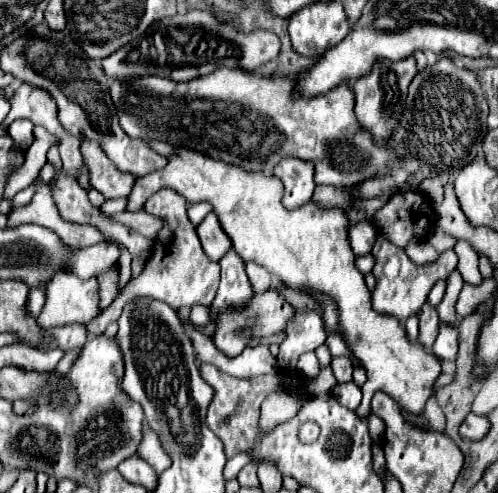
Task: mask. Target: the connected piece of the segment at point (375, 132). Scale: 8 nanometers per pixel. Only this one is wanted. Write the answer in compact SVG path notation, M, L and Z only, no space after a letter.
M408 57L402 59L400 63L388 63L388 61L380 61L376 63L376 67L372 69L370 75L366 75L364 79L358 79L354 83L354 95L356 95L356 117L362 129L366 129L372 135L372 141L388 141L406 107L406 97L408 97L408 85L412 83L412 79L418 75L418 67L416 67L416 59Z

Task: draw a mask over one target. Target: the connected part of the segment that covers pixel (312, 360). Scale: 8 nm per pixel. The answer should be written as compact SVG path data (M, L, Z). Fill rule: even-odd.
M308 351L308 353L300 355L300 359L298 359L298 369L300 369L300 373L302 373L306 379L312 379L312 377L318 375L320 363L318 363L316 355L314 355L312 351Z

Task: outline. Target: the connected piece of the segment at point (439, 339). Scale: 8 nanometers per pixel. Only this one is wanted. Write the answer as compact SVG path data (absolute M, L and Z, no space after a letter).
M440 321L438 323L438 335L436 335L436 341L434 341L432 349L440 359L454 361L456 359L456 349L458 349L458 329L450 323Z

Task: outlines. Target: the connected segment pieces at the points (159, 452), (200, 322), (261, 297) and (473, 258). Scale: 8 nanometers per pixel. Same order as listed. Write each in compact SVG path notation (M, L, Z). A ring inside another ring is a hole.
M146 427L142 431L142 441L140 441L136 453L138 453L138 457L142 457L144 461L150 463L150 467L156 471L156 475L160 475L172 463L172 459L168 457L168 453L164 451L164 447L160 443L160 437L150 427Z
M194 305L194 307L192 307L192 313L190 313L190 319L192 319L194 325L206 327L206 325L210 325L210 315L208 315L208 313L210 313L208 307L204 307L204 305Z
M274 287L262 291L262 293L254 293L254 297L250 299L248 307L242 307L240 311L234 307L228 307L226 311L222 311L216 317L216 331L214 331L214 345L226 353L228 357L238 355L242 349L246 349L248 341L256 339L256 337L272 337L274 333L280 333L286 329L286 325L292 321L296 309L284 299L284 295L280 295Z
M456 239L454 251L458 255L458 269L464 277L464 281L472 283L472 285L478 285L482 281L482 275L478 271L478 253L464 239Z

